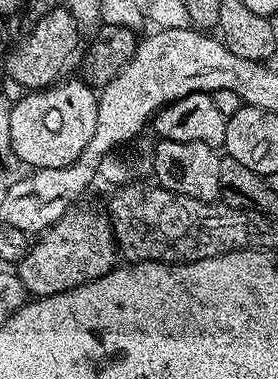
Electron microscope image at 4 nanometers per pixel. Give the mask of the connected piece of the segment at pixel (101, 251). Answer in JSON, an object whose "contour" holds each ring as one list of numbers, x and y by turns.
{"contour":[[85,204,72,206,61,219,42,232,18,261,19,278,32,298,52,297,85,283,93,283,116,268,117,242,112,218,108,214,106,217,97,206]]}

